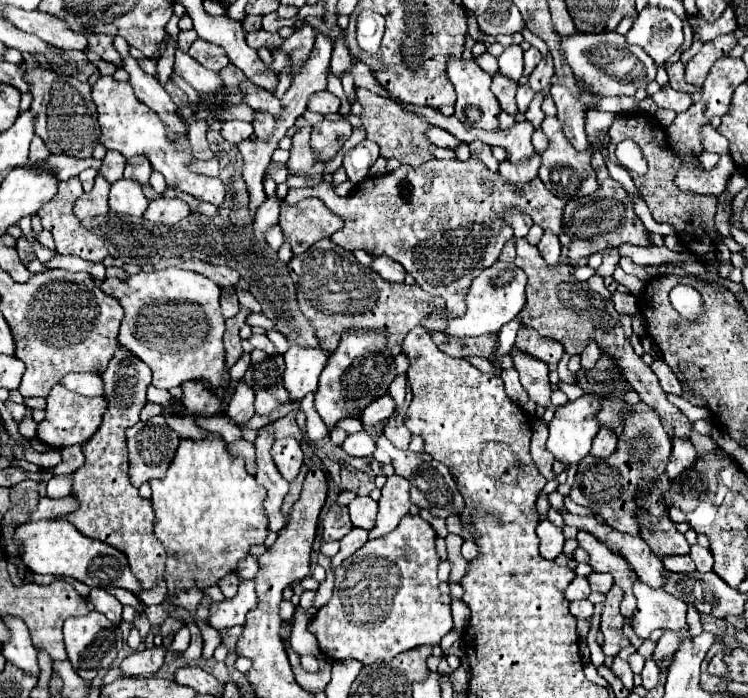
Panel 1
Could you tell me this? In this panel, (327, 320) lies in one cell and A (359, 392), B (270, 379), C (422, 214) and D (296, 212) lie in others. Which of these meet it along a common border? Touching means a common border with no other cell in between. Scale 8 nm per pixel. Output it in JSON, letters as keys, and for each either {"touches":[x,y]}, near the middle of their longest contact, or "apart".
{"A":{"touches":[366,328]},"B":"apart","C":{"touches":[433,294]},"D":{"touches":[311,245]}}

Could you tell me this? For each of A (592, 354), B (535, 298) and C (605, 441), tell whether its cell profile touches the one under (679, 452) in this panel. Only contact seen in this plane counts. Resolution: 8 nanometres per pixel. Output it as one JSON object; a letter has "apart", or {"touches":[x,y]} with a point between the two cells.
{"A":"apart","B":{"touches":[680,437]},"C":"apart"}

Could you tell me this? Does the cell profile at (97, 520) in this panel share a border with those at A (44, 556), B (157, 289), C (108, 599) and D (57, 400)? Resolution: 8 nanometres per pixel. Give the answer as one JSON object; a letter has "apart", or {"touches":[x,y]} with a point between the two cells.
{"A":{"touches":[108,545]},"B":{"touches":[138,359]},"C":"apart","D":{"touches":[100,422]}}

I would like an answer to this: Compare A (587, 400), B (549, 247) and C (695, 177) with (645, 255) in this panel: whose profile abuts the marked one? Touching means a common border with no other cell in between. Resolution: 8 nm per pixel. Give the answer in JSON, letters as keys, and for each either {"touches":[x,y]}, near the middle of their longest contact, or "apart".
{"A":"apart","B":"apart","C":"apart"}

